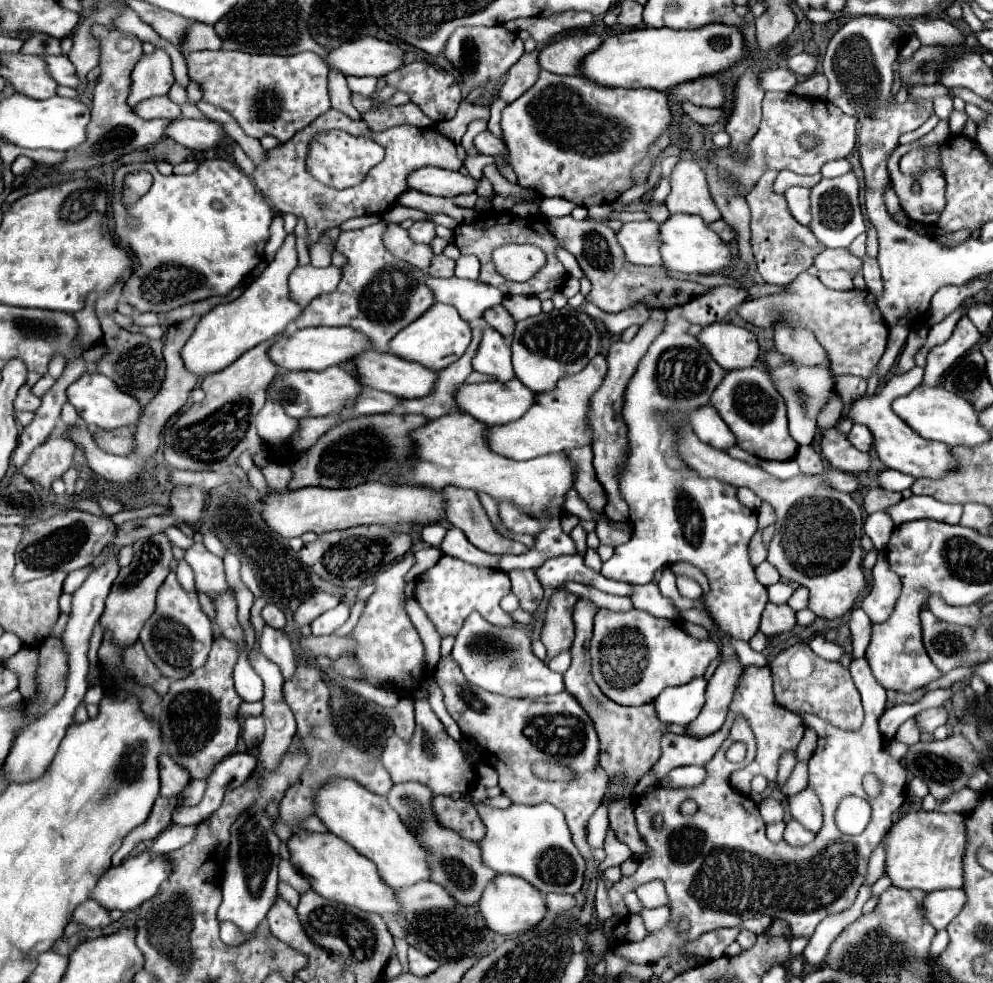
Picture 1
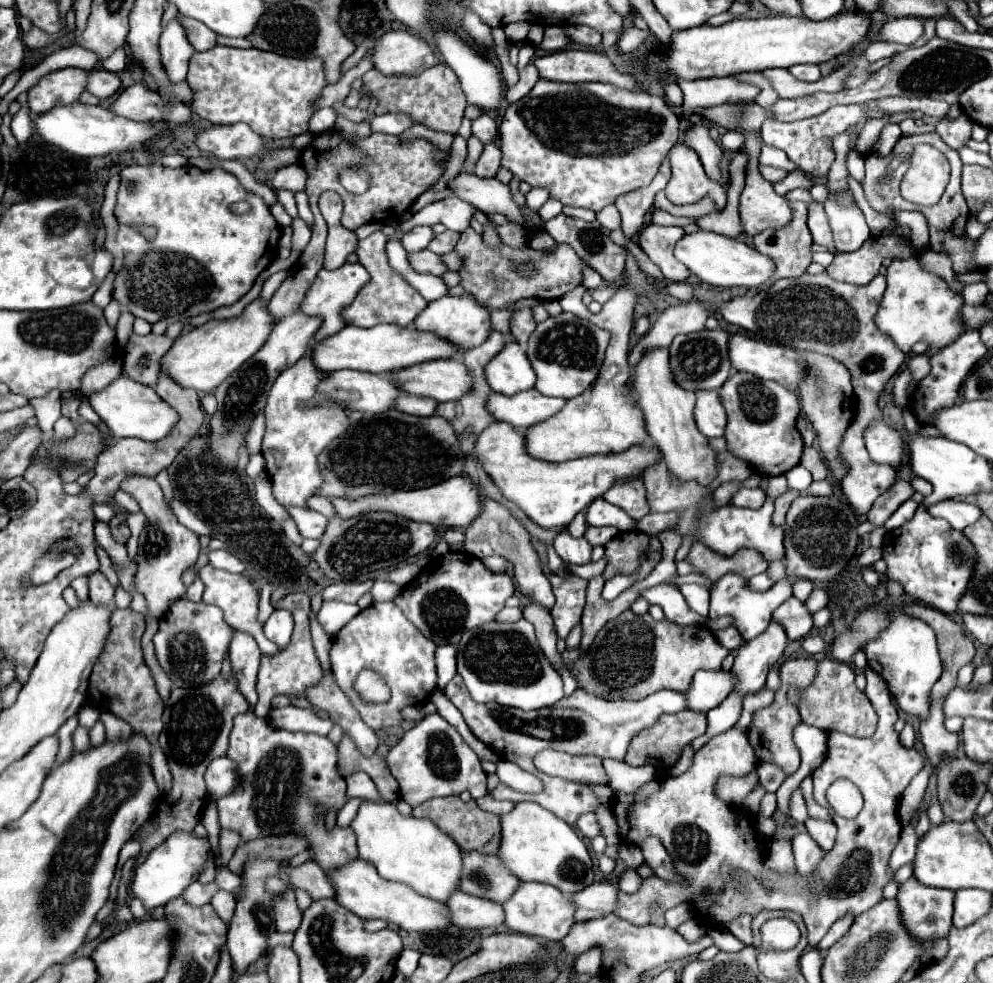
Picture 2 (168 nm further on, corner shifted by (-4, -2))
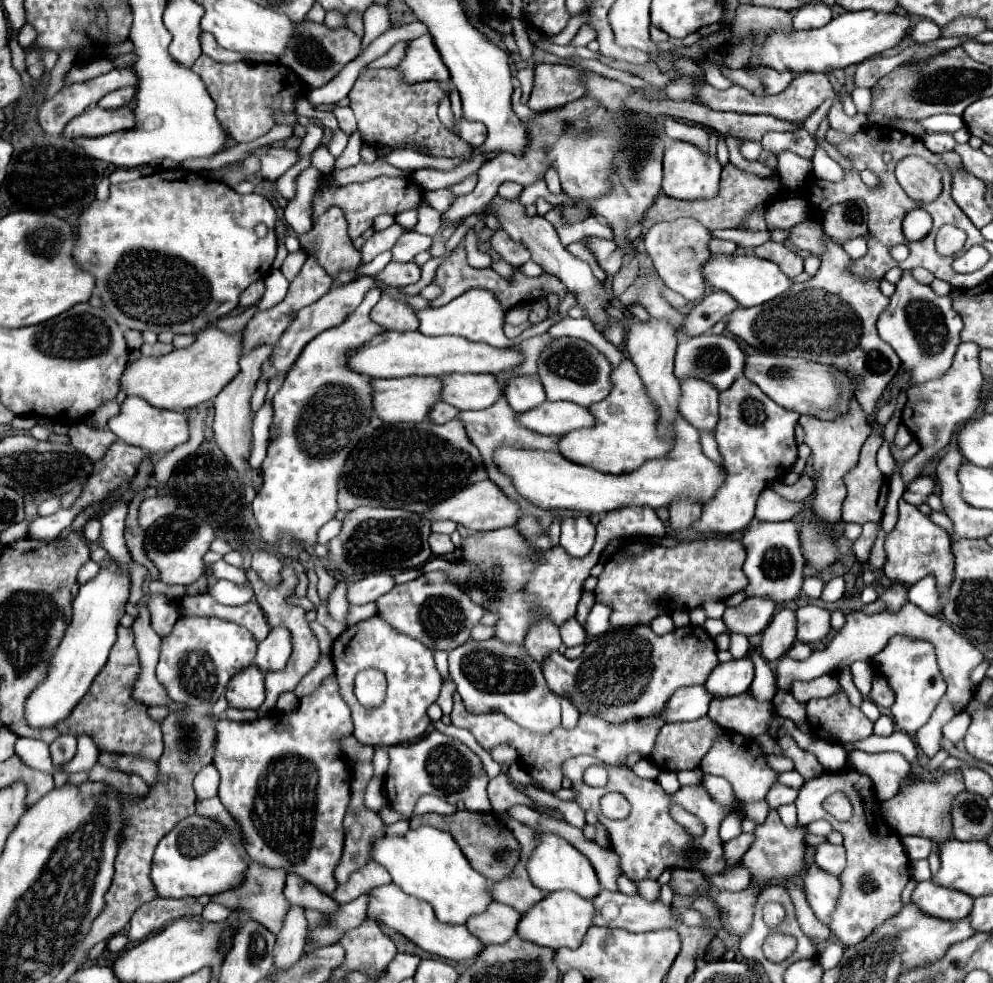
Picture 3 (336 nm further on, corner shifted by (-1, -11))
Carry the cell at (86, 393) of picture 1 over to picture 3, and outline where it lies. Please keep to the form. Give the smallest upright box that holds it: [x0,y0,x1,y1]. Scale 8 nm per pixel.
[109,397,189,455]

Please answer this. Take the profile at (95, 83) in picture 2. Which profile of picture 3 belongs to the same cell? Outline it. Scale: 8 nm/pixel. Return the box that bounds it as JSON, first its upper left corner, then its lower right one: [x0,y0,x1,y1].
[99,87,137,109]

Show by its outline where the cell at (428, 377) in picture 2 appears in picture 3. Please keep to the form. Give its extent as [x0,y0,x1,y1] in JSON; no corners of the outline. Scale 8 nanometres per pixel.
[443,375,505,409]

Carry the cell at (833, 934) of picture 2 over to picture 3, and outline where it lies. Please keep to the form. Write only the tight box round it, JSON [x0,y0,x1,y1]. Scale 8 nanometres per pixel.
[785,883,831,943]

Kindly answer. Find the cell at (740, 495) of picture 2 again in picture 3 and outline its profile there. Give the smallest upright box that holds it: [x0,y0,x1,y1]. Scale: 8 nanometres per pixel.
[693,375,799,533]

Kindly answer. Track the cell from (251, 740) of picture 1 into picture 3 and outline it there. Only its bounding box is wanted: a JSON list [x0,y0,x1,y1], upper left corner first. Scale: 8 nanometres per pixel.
[343,737,373,761]

